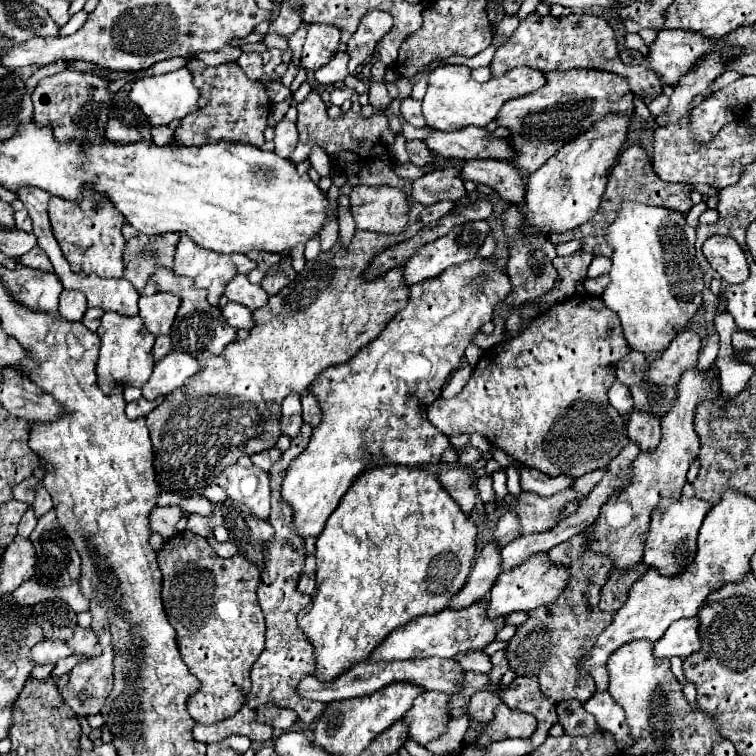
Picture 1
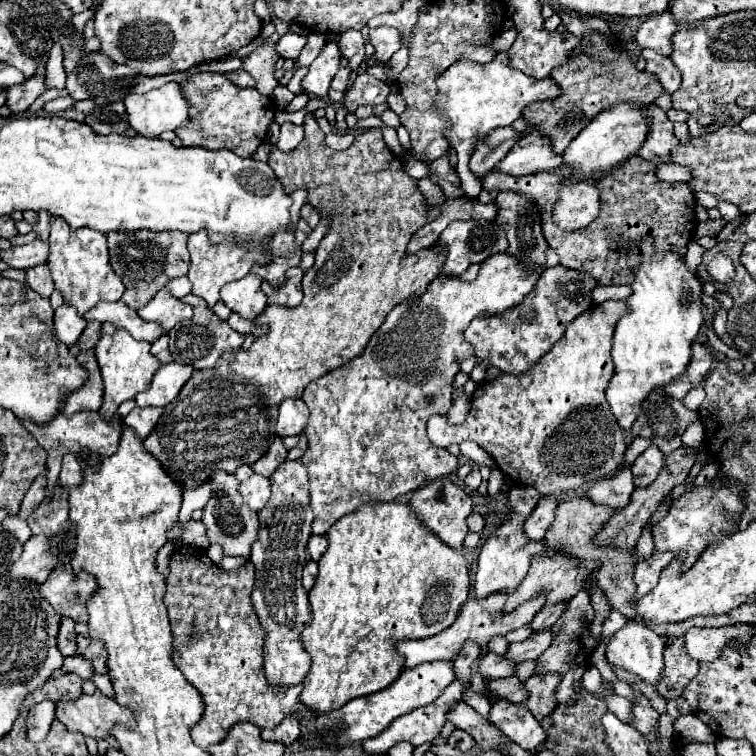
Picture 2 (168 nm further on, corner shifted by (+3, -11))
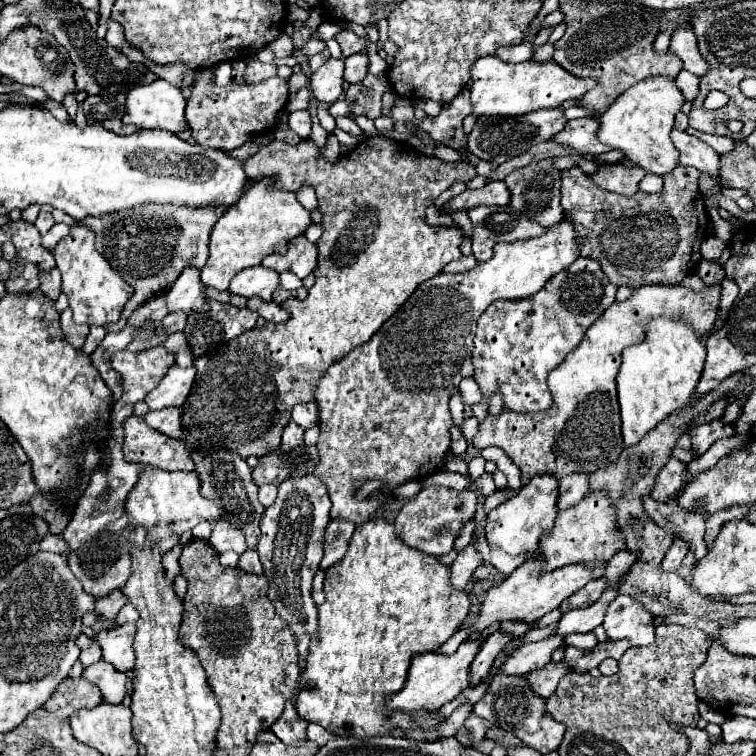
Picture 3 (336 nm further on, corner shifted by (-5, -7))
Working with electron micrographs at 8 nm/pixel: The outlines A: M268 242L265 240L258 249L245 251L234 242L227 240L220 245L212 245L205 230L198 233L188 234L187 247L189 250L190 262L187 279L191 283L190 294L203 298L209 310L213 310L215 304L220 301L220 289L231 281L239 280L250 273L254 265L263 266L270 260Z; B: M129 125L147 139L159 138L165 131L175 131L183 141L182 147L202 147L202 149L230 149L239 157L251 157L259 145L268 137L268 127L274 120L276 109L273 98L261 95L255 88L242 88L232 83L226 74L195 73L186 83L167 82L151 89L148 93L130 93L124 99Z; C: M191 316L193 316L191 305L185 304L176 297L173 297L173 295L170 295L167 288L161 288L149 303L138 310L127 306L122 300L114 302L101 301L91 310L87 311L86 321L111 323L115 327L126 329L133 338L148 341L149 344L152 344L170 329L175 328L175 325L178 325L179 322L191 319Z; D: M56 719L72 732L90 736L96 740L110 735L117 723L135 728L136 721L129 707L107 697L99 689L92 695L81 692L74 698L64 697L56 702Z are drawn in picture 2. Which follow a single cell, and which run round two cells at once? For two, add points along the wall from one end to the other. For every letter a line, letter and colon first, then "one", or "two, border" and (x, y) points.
A: one
B: two, border (180, 84), (181, 93), (189, 103), (188, 121), (175, 131)
C: two, border (137, 310), (136, 312), (143, 319), (156, 322), (164, 333)
D: one

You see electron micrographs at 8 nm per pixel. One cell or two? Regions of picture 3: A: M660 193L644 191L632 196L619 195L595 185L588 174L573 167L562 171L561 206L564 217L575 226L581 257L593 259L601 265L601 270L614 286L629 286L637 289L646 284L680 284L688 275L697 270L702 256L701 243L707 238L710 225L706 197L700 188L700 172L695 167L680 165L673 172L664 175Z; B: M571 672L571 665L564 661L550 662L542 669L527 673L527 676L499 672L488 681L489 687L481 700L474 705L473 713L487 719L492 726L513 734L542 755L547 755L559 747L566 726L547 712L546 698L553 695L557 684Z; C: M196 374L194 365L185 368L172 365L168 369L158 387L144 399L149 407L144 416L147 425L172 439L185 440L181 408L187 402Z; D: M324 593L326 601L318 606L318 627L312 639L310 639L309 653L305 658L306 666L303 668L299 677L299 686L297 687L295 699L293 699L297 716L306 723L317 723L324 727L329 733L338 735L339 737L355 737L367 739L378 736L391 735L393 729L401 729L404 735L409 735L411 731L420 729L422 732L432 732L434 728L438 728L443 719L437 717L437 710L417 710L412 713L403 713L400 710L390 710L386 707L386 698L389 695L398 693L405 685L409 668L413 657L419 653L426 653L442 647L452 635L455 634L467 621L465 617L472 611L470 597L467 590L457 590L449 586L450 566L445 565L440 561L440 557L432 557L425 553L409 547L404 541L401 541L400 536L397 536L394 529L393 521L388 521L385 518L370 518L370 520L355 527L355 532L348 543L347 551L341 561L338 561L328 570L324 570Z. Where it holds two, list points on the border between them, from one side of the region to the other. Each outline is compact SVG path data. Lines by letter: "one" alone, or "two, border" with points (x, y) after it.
A: one
B: two, border (526, 676), (525, 681), (529, 687), (535, 693), (545, 698)
C: two, border (180, 408), (168, 406), (158, 410), (149, 410)
D: one

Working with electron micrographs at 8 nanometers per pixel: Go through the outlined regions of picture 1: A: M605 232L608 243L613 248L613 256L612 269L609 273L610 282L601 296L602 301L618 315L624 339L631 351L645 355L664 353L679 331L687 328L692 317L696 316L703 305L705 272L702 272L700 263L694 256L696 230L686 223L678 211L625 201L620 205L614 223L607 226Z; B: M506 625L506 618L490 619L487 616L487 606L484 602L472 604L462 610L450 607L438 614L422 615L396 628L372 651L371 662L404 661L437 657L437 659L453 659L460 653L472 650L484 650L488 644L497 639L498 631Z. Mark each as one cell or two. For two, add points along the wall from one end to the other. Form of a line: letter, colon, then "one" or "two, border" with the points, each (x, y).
A: one
B: one

